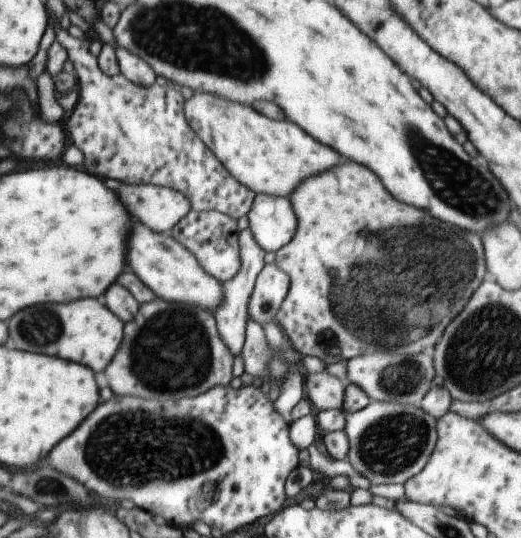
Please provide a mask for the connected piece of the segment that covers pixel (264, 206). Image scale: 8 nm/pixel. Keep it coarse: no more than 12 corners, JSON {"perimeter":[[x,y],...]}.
{"perimeter":[[257,193],[249,227],[267,252],[291,243],[290,197]]}

